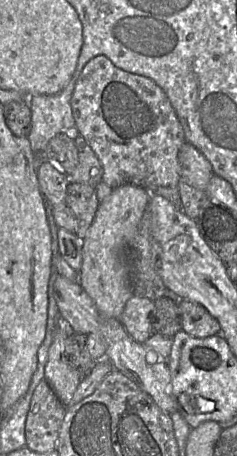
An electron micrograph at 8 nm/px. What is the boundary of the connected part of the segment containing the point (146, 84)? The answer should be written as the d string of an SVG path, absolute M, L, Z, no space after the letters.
M104 55L95 56L86 63L77 80L71 98L71 108L76 132L96 153L103 170L102 181L112 189L130 184L142 187L153 194L157 188L178 185L178 154L186 140L168 97L153 80L116 67Z

